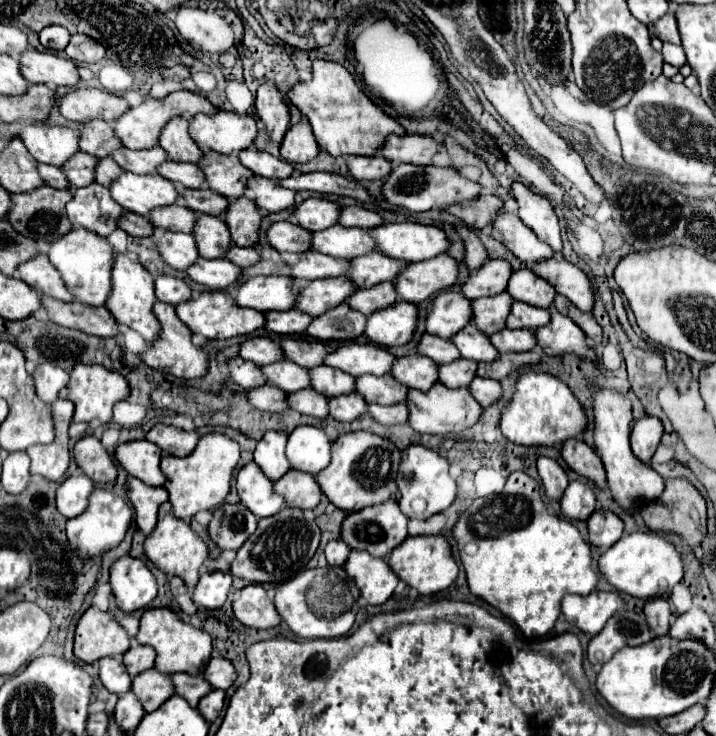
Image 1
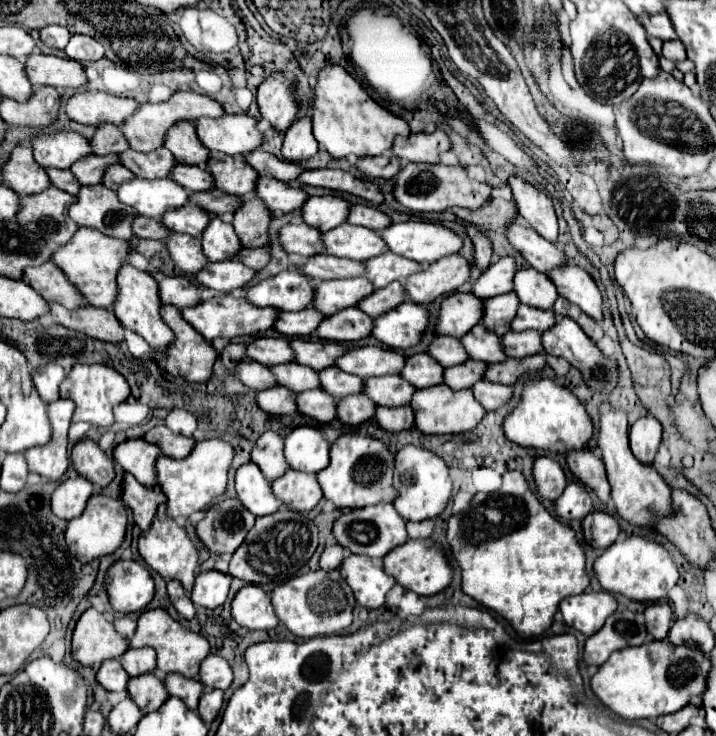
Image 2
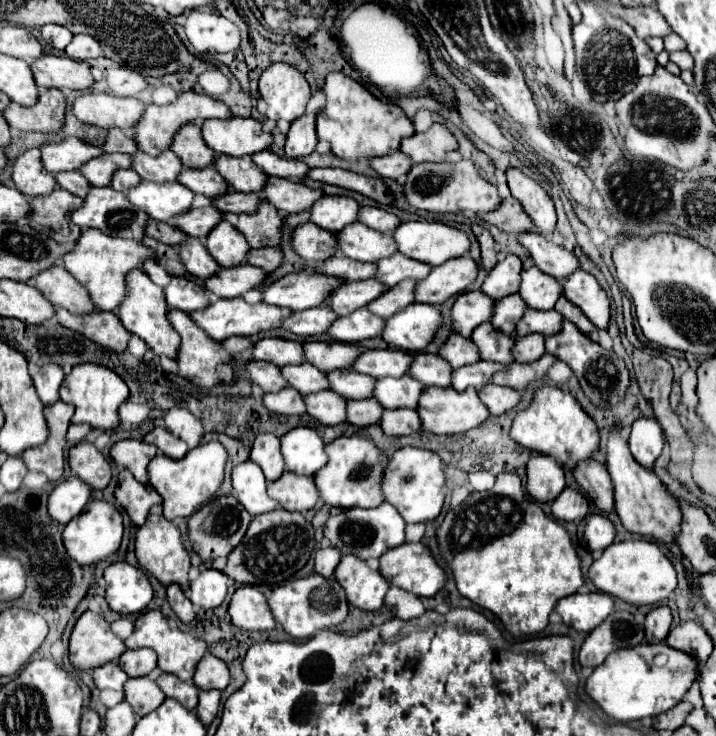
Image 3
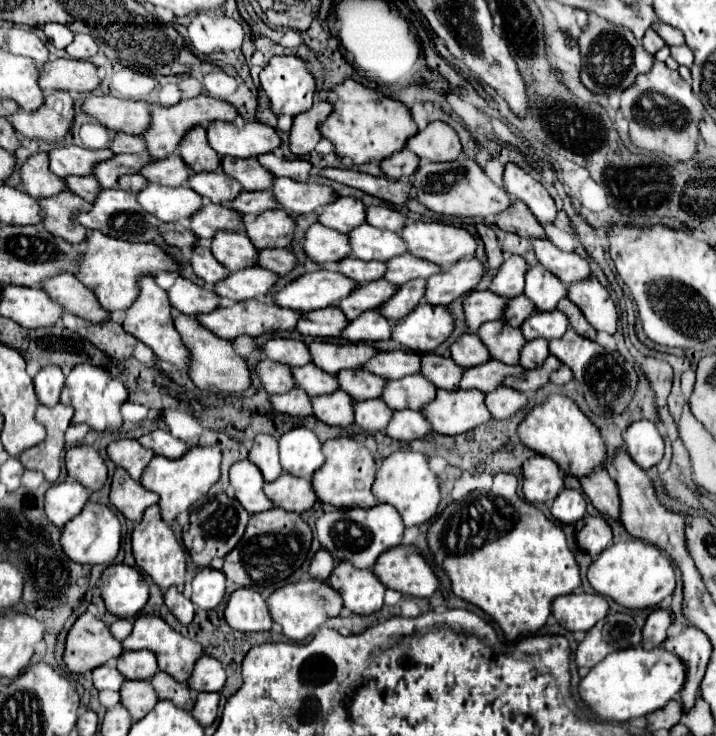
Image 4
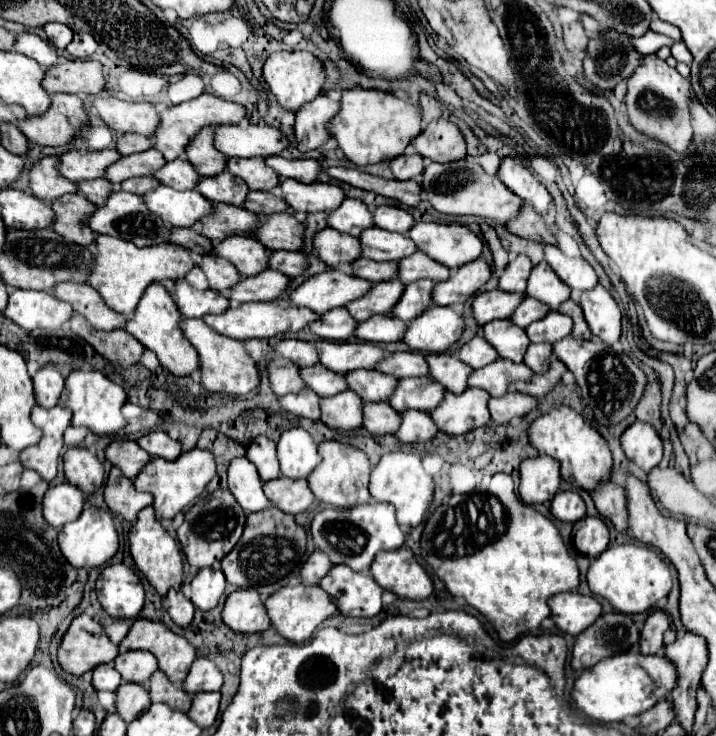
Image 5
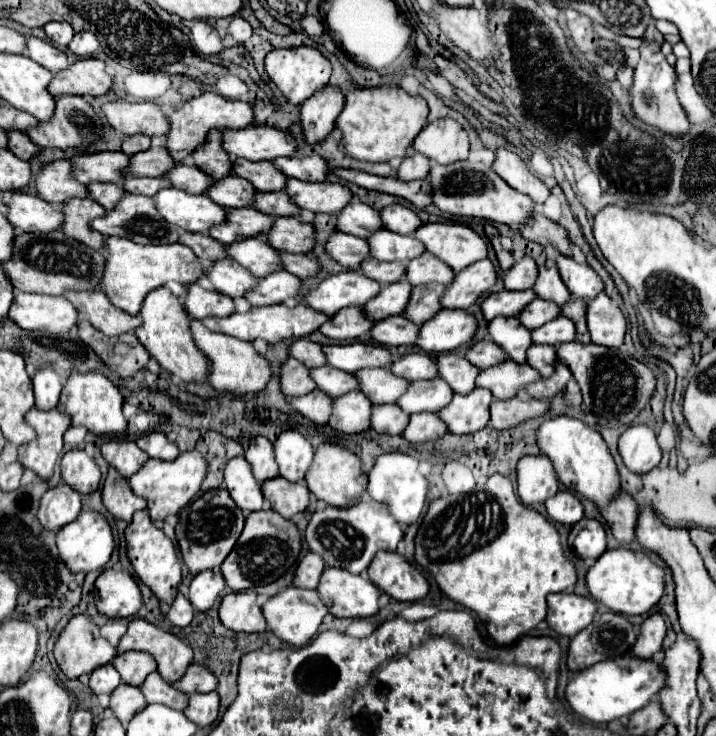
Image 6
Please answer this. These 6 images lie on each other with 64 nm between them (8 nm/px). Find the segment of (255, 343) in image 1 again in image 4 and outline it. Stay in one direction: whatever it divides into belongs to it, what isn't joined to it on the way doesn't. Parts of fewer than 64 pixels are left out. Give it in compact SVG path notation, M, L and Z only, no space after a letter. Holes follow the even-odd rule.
M290 338L268 340L264 344L262 352L266 358L272 358L272 360L288 364L288 366L304 366L304 364L312 362L310 350L302 340L290 340Z

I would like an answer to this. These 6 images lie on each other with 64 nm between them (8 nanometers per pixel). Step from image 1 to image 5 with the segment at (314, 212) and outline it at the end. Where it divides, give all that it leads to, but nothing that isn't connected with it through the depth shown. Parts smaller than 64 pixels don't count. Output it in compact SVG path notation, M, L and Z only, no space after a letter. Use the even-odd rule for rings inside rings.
M346 198L338 210L332 210L328 214L328 226L336 228L338 232L360 236L366 228L374 226L374 216L364 202L356 198Z

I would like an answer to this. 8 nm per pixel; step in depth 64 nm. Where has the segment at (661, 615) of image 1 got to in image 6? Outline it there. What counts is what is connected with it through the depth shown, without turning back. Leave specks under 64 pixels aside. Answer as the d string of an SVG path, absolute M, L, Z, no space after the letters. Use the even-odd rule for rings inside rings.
M652 614L650 618L644 620L644 624L640 628L640 636L632 648L632 656L640 658L640 660L652 658L652 654L662 648L664 636L666 636L664 618L660 614Z

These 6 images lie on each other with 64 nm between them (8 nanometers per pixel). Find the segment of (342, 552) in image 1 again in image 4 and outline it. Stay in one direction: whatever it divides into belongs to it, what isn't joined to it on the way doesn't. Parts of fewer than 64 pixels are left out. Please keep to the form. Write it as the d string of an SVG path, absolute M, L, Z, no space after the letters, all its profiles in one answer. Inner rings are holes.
M318 550L314 554L314 558L312 558L312 562L310 562L308 572L310 572L310 576L314 580L326 580L330 576L330 572L332 572L334 566L336 566L336 560L332 560L332 556L328 556L328 552Z

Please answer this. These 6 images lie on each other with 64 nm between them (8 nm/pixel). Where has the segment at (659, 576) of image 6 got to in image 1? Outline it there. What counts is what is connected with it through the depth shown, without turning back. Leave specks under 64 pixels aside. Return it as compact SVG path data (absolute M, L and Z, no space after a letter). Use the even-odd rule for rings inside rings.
M632 532L622 536L600 556L598 570L614 590L646 600L670 594L672 588L682 580L680 552L674 548L672 538L660 532Z

